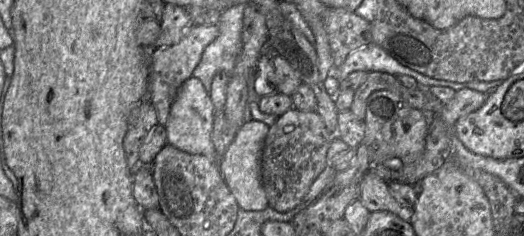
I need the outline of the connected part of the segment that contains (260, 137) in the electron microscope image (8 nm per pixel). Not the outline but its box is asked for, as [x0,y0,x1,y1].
[218,121,269,211]

